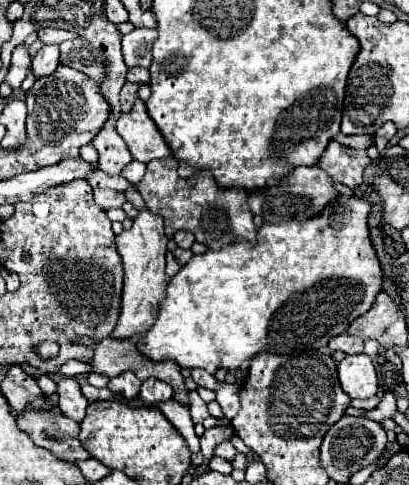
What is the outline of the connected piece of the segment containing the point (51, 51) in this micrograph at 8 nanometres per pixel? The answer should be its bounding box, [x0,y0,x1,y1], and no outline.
[32,44,60,76]

